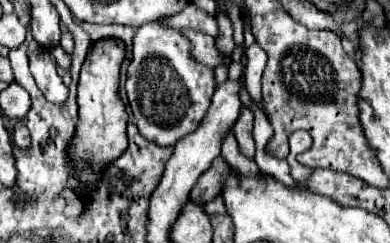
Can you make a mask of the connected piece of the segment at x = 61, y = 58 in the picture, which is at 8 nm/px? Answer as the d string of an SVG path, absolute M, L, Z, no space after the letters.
M57 44L53 46L50 50L51 54L54 56L57 64L60 67L65 68L66 70L69 69L71 64L71 57L68 55L61 47L61 44Z

